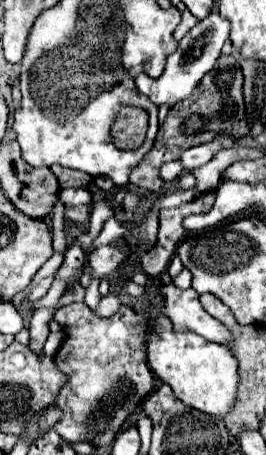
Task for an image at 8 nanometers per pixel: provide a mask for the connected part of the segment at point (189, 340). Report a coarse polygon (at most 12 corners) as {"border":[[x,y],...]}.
{"border":[[148,307],[148,363],[188,407],[234,409],[238,363],[226,345],[174,333]]}

